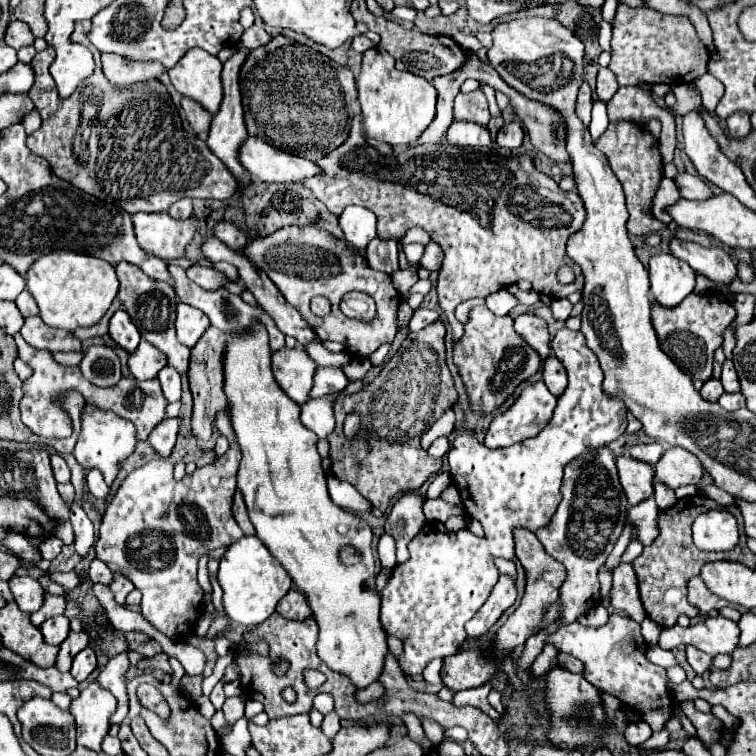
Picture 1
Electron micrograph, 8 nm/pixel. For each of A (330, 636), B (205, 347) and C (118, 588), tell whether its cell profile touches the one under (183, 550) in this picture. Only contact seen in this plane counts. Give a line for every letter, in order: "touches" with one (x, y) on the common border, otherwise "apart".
A: touches (237, 445)
B: touches (216, 415)
C: touches (127, 577)

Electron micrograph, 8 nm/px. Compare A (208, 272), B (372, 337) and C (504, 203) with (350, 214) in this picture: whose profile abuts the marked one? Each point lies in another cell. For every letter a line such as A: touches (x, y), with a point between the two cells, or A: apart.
A: apart
B: touches (353, 247)
C: touches (367, 209)

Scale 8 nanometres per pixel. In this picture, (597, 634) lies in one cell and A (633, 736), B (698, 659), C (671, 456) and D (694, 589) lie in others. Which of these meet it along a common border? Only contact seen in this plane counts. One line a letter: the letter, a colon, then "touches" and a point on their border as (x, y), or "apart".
A: touches (646, 722)
B: apart
C: apart
D: apart

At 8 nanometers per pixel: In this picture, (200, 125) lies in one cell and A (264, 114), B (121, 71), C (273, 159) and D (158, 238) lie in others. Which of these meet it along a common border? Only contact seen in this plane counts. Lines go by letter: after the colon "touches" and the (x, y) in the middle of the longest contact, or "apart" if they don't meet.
A: apart
B: apart
C: apart
D: apart

